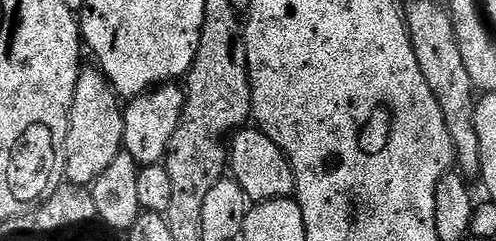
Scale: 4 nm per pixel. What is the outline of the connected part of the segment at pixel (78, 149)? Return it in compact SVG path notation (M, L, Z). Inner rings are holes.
M95 66L85 67L76 83L72 113L68 119L68 133L64 147L64 174L67 183L91 186L95 180L102 178L106 166L110 166L110 162L114 162L114 158L118 158L123 147L124 108L122 107L121 97L117 96L111 82L104 77L104 73L99 68Z

